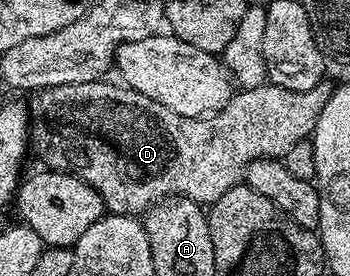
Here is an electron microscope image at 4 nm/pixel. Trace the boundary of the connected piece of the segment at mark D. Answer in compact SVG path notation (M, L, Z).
M99 79L88 83L72 83L71 85L53 85L47 89L39 89L33 94L34 97L28 101L28 112L30 115L30 135L32 138L33 152L38 152L38 157L43 161L45 168L50 171L60 173L73 173L84 183L91 185L102 197L102 202L106 204L107 210L114 215L142 215L151 205L156 205L160 201L170 198L197 201L203 207L209 207L224 195L233 185L239 184L243 180L246 168L256 159L261 157L272 157L275 159L285 158L296 143L307 140L313 134L316 123L320 119L320 111L324 111L324 103L328 103L332 89L329 84L323 83L312 87L312 91L288 91L279 85L264 84L260 87L252 87L235 92L226 106L217 113L209 114L205 117L185 117L176 115L168 111L160 103L140 95L134 89L127 89L125 84L109 85L109 80Z

